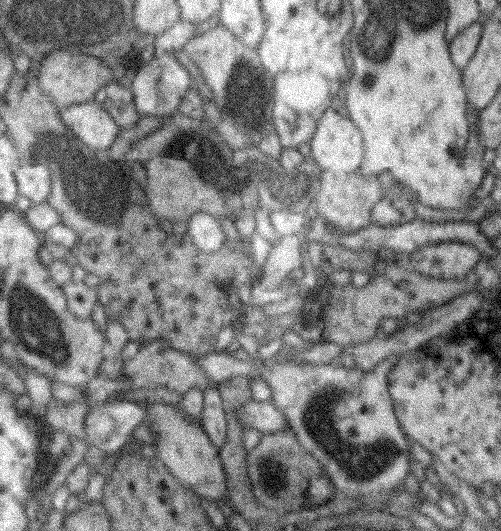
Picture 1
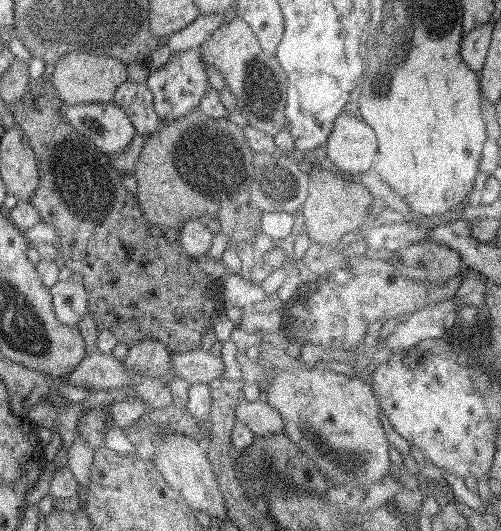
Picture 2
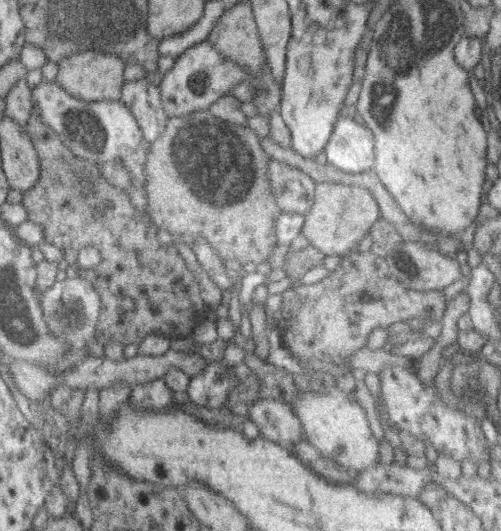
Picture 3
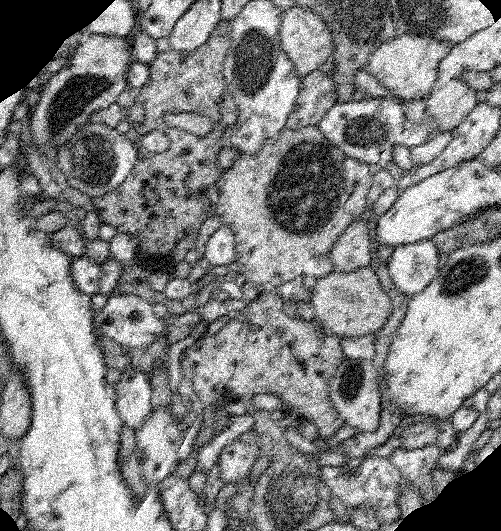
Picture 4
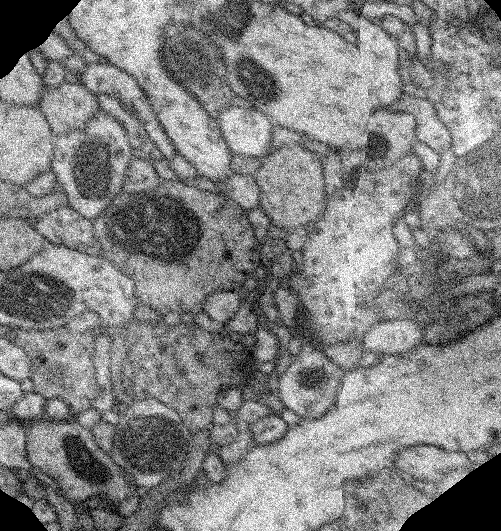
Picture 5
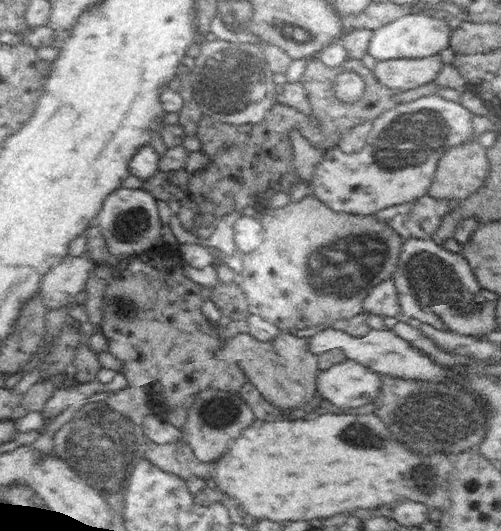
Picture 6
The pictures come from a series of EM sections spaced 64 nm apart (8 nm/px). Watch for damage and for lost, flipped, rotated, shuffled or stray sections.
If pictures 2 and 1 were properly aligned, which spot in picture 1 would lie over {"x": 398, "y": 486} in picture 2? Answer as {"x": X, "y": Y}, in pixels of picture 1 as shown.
{"x": 412, "y": 486}

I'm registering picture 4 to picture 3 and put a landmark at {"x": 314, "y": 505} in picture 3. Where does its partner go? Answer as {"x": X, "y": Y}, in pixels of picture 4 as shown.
{"x": 83, "y": 468}

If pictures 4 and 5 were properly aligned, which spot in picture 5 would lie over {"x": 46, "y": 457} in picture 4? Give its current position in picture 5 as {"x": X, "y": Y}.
{"x": 453, "y": 421}

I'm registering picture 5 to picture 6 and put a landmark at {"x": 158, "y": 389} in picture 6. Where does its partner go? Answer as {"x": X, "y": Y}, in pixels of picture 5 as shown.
{"x": 410, "y": 200}

